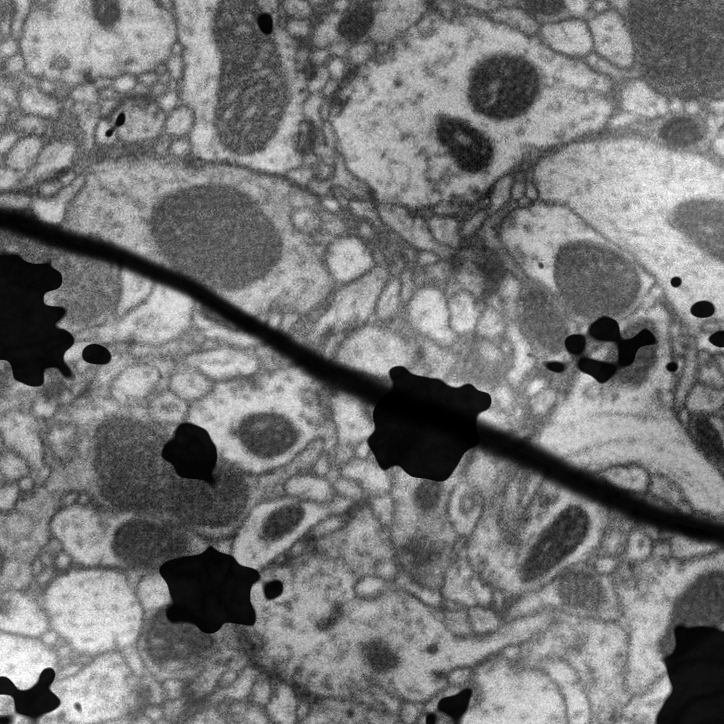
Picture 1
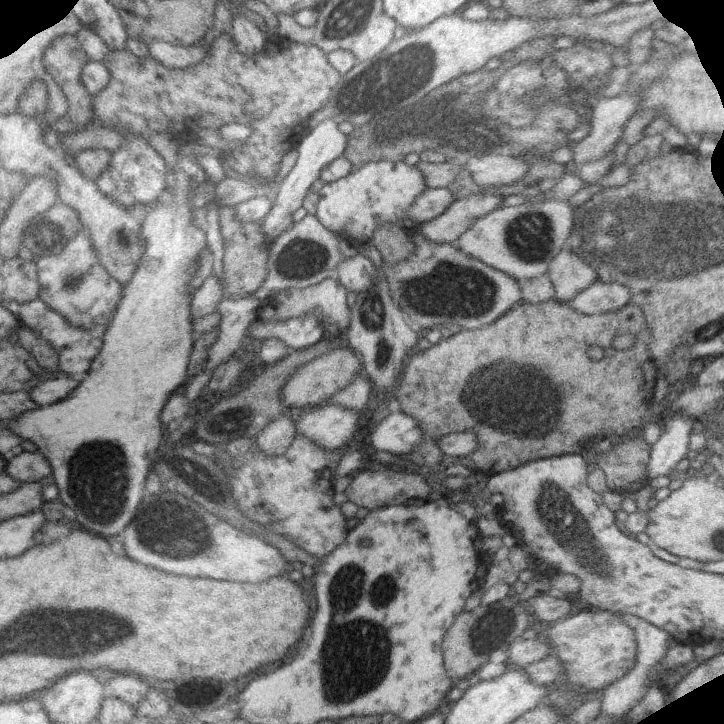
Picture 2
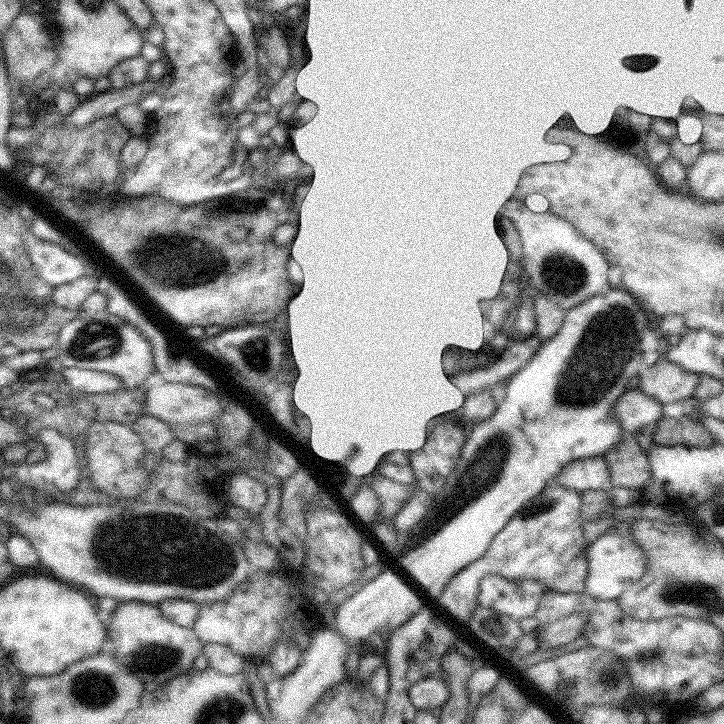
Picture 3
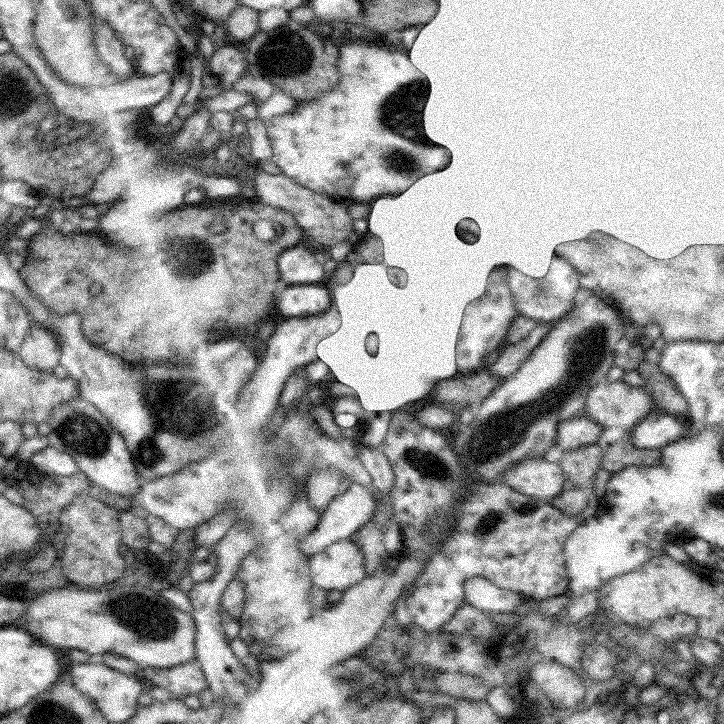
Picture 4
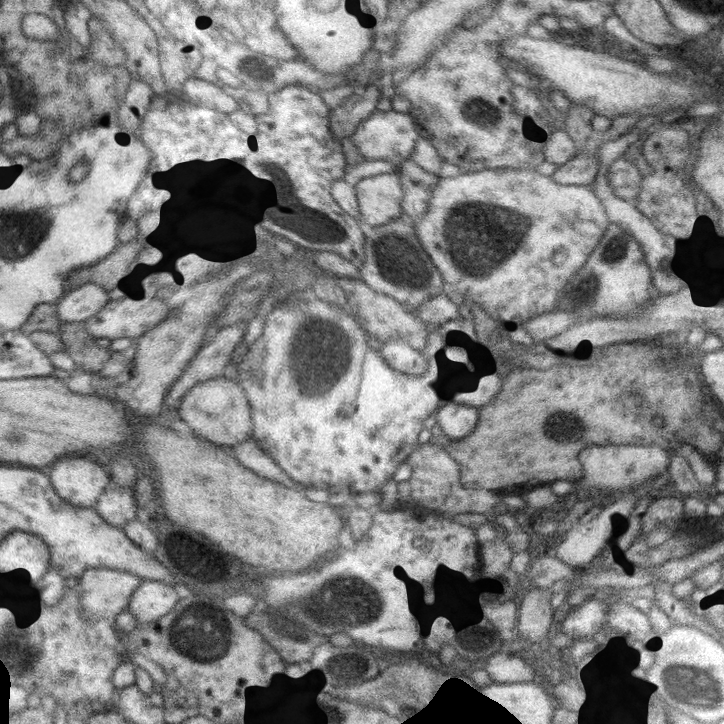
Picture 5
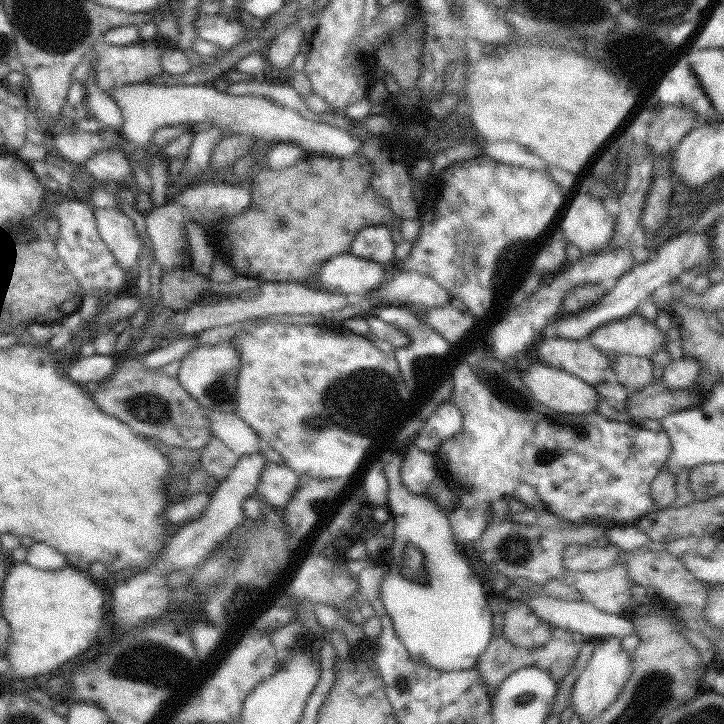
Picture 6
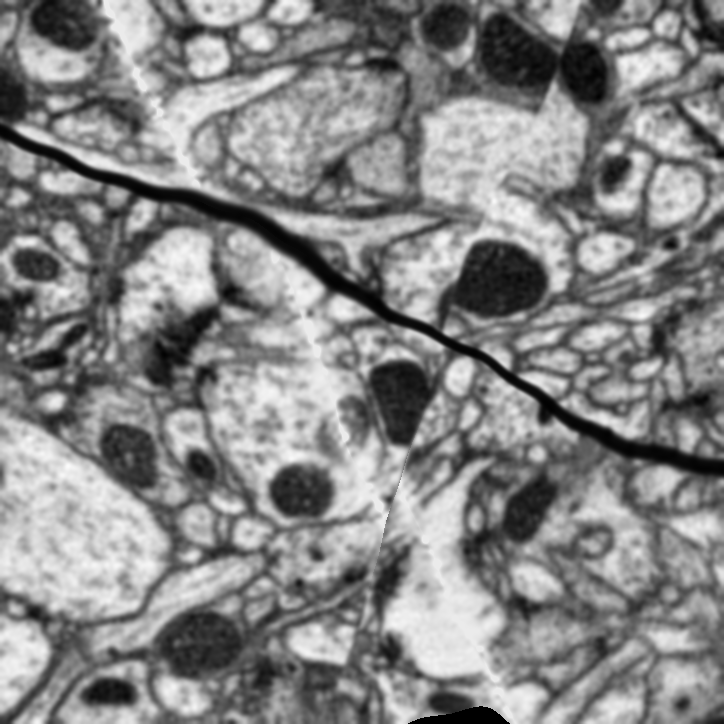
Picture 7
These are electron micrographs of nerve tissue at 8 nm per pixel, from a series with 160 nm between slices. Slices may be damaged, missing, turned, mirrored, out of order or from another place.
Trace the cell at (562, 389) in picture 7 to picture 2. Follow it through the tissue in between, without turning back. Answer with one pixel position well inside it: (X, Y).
(51, 390)

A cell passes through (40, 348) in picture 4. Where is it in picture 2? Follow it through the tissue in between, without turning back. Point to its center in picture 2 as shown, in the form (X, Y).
(570, 276)

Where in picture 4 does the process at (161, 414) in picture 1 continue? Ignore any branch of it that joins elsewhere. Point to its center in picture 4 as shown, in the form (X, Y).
(136, 535)

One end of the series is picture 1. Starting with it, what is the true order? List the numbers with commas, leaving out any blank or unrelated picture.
1, 2, 3, 4, 5, 6, 7

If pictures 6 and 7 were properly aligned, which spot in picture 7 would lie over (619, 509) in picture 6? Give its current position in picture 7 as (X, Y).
(613, 465)

